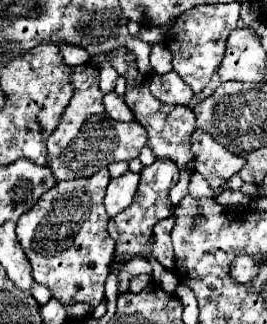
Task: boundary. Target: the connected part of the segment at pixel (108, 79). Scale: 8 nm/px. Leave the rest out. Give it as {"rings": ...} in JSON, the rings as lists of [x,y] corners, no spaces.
{"rings":[[[104,66],[104,68],[100,68],[100,90],[102,90],[102,92],[110,92],[110,90],[114,90],[114,86],[116,86],[116,78],[118,78],[118,72],[116,72],[112,66]]]}

